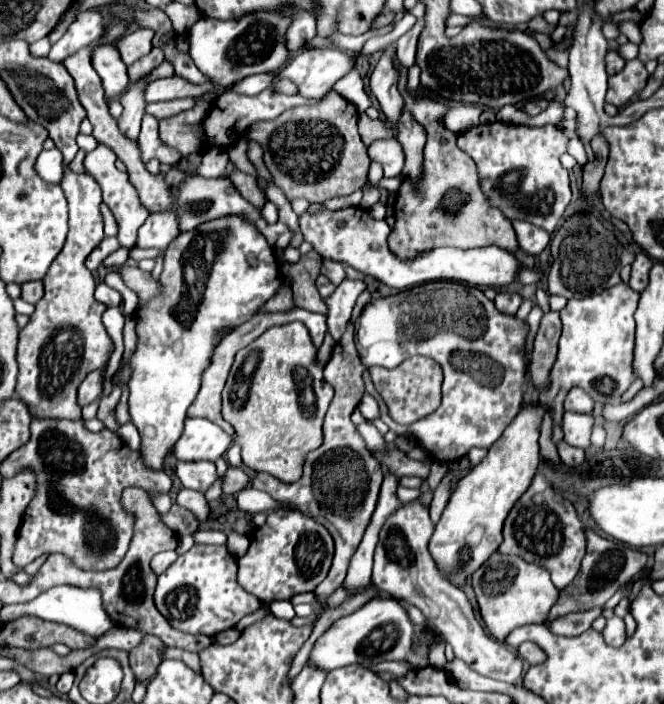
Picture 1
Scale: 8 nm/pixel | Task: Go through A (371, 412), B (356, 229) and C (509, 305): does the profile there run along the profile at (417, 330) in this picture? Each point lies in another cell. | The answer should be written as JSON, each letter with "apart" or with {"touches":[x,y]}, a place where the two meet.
{"A":{"touches":[376,400]},"B":{"touches":[444,280]},"C":{"touches":[500,311]}}

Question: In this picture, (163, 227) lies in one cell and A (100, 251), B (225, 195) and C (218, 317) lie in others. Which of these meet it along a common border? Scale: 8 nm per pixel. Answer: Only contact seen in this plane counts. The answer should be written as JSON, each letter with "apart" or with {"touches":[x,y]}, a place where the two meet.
{"A":"apart","B":{"touches":[176,219]},"C":{"touches":[172,241]}}

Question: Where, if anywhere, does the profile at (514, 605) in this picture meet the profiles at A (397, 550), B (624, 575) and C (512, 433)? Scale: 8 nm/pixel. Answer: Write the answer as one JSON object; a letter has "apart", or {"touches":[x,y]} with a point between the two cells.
{"A":{"touches":[492,635]},"B":{"touches":[554,605]},"C":{"touches":[482,564]}}

